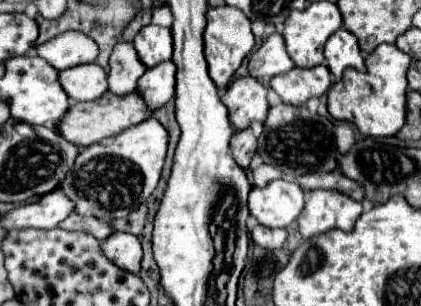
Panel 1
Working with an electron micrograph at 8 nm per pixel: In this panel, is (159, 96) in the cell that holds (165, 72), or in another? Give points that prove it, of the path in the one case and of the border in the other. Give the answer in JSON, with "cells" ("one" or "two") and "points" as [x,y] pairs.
{"cells":"one","points":[[161,91]]}

